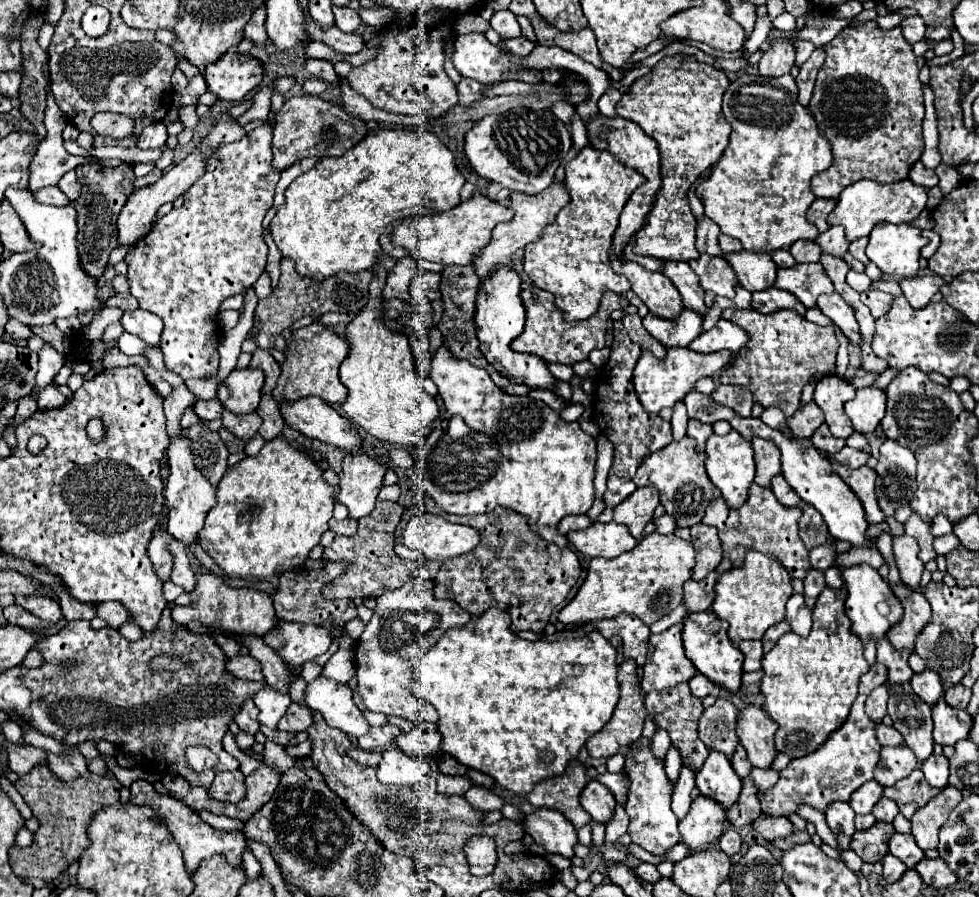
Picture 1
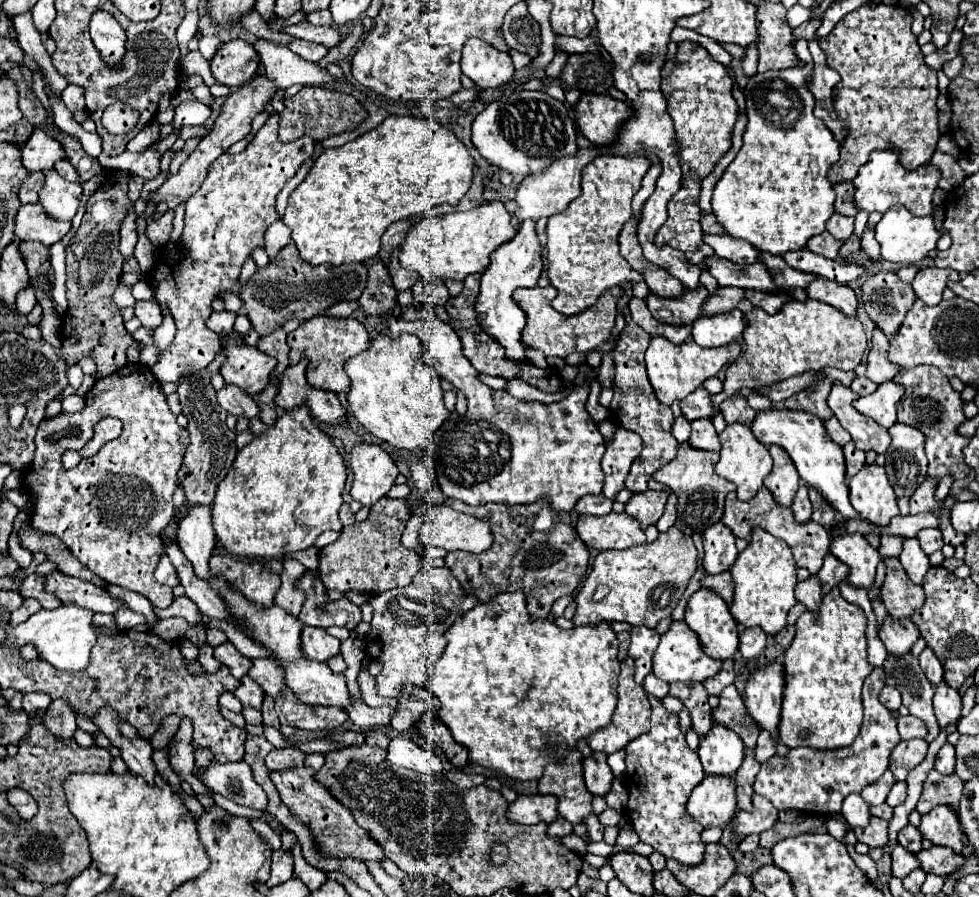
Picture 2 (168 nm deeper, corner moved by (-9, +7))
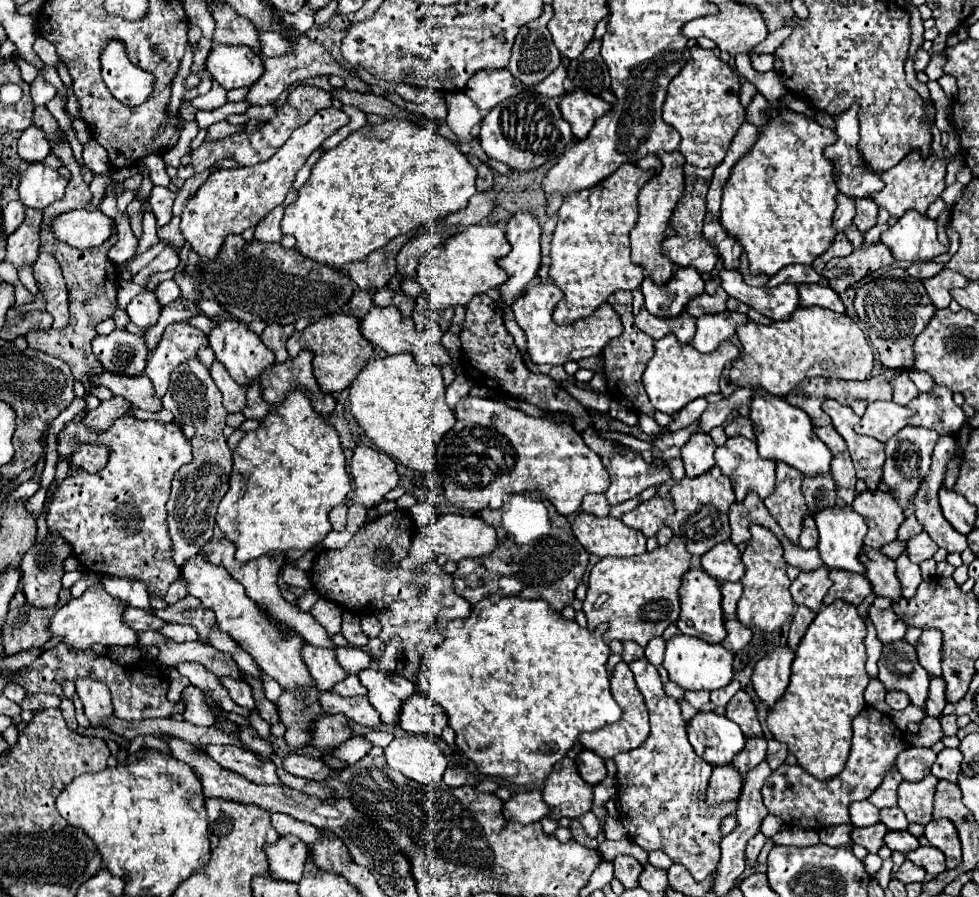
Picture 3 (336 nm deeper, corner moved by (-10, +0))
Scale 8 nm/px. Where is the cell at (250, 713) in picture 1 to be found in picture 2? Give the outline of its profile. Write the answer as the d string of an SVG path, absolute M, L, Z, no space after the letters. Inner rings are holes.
M248 675L242 677L240 687L234 691L234 695L240 699L242 707L254 707L254 709L262 709L262 699L264 699L264 691L262 687L252 681Z

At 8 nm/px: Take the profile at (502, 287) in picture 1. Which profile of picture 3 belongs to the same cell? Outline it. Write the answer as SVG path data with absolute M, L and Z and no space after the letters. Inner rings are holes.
M529 210L515 212L511 216L511 220L507 222L507 240L509 240L509 244L513 248L511 248L511 252L505 258L499 260L499 266L509 274L509 280L503 286L499 286L499 290L503 294L503 300L495 304L497 306L497 314L501 314L503 302L511 302L517 296L523 296L525 294L525 288L537 276L537 270L541 266L541 226L539 226L537 218Z

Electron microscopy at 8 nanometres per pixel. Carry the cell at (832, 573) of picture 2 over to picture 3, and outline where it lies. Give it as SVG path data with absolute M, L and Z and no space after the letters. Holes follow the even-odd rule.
M831 570L831 596L833 600L843 600L847 604L859 606L869 594L871 594L871 584L863 574L847 572L847 570Z

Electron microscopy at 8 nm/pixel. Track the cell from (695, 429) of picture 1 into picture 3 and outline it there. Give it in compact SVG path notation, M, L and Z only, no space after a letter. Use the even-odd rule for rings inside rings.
M695 432L691 438L681 446L681 460L685 466L685 476L687 478L697 478L703 472L711 470L715 466L713 452L715 452L715 442L709 434Z

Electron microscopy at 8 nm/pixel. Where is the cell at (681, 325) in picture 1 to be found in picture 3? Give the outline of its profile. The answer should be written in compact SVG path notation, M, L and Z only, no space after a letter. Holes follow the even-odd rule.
M677 268L671 280L663 286L657 286L649 276L641 284L647 310L657 314L659 308L665 308L669 316L677 316L685 310L687 302L703 292L703 278L695 268Z

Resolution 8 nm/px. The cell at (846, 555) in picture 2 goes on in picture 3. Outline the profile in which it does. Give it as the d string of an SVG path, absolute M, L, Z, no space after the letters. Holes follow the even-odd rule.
M833 506L833 508L825 508L825 510L817 510L813 514L813 518L819 528L819 556L823 558L823 564L831 570L839 568L839 570L863 574L865 566L857 558L863 548L863 538L867 534L867 524L865 524L863 516L855 514L855 510L851 506L843 506L843 508Z

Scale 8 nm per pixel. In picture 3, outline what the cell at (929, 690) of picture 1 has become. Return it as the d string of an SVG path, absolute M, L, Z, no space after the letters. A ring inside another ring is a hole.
M923 628L923 634L915 646L919 664L931 676L941 676L941 638L943 634L939 634L939 630Z

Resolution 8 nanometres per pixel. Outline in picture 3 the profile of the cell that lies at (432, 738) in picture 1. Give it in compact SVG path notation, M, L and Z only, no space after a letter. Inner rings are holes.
M365 668L357 676L361 684L369 690L369 702L379 712L381 722L397 722L401 704L415 692L415 684L395 672L381 672L375 668Z

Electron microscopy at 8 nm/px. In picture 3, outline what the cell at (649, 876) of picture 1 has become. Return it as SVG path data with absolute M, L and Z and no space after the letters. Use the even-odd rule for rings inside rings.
M655 850L655 852L651 852L651 854L649 854L649 864L657 866L657 868L663 868L663 870L669 870L669 866L673 864L673 860L671 860L667 854L663 854L663 852Z

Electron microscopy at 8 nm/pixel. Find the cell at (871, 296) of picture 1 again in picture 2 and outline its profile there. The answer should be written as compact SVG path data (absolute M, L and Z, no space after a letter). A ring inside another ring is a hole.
M876 273L862 285L862 299L870 319L890 337L896 333L916 293L912 285L900 281L896 273Z

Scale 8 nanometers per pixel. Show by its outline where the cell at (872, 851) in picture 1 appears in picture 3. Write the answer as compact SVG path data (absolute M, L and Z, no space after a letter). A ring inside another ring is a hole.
M873 824L867 828L853 828L851 830L851 840L853 844L859 844L863 848L867 848L869 852L877 852L883 846L883 836L887 834L887 826L885 824Z

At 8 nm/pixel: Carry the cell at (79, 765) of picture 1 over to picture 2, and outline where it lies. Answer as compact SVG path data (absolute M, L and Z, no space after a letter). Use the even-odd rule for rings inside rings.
M52 701L42 717L42 725L60 739L70 739L76 733L76 717L66 701Z

